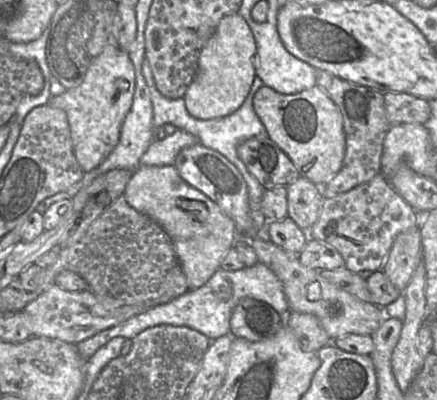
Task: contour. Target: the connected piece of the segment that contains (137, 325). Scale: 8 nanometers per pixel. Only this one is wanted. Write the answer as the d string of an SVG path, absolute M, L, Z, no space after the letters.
M258 262L250 267L236 271L218 269L201 287L190 289L172 301L150 308L130 318L129 320L76 344L80 356L88 360L99 348L116 337L132 339L147 328L158 325L186 326L204 334L210 340L223 335L230 335L230 318L233 309L246 297L250 297L269 304L282 316L289 311L289 303L284 293L283 285L277 275L264 263Z

